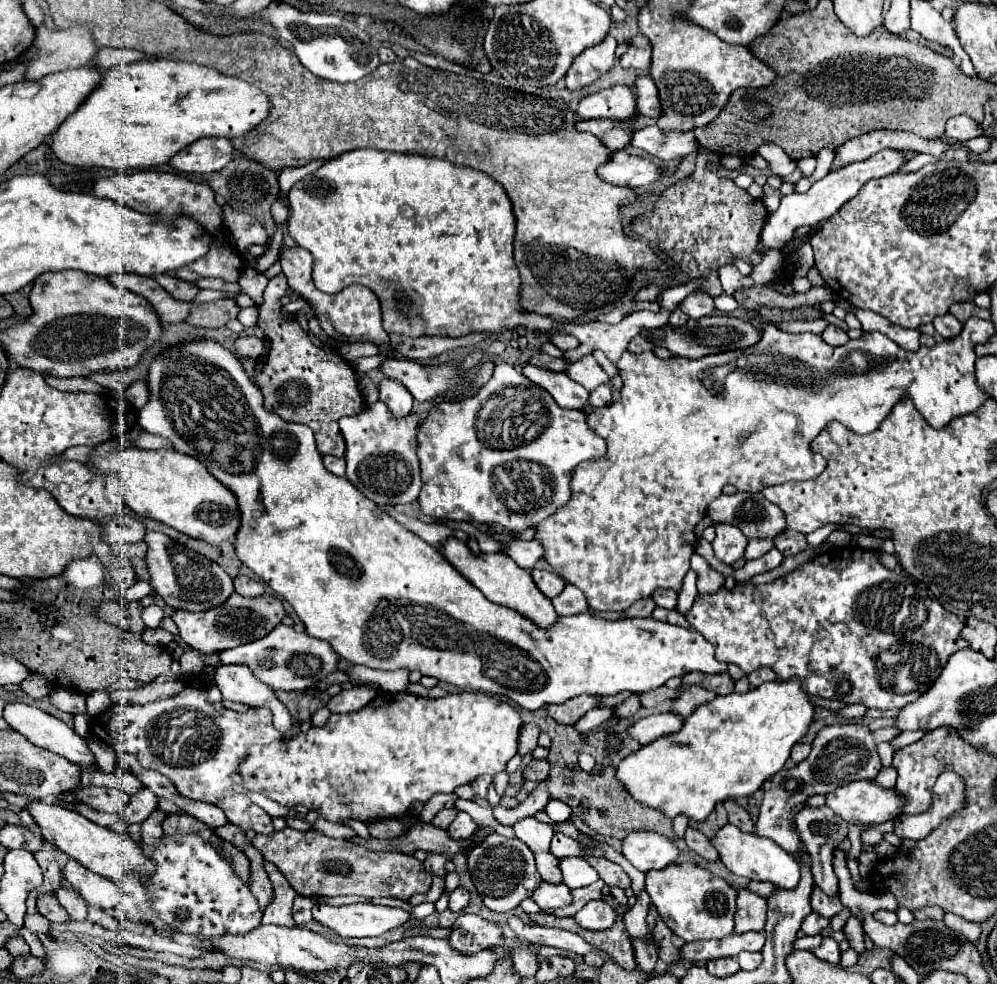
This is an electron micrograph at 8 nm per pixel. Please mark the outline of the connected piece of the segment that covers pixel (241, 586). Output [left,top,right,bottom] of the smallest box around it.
[234,576,264,598]

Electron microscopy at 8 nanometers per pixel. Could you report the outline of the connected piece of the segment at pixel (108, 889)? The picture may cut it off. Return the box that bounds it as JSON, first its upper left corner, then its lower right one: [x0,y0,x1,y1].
[62,858,120,910]

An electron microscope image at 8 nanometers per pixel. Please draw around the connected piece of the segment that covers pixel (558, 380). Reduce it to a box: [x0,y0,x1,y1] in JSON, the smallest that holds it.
[522,364,590,410]

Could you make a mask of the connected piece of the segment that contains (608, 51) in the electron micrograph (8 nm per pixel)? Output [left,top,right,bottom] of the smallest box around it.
[566,36,616,90]

